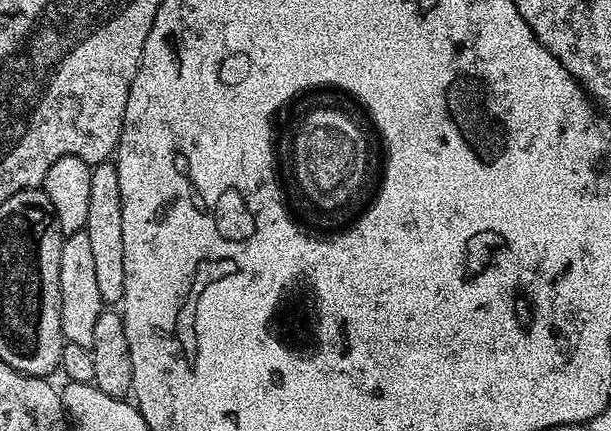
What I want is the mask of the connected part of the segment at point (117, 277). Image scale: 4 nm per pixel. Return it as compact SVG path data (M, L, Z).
M111 160L92 166L90 207L82 231L90 235L98 295L102 295L105 306L119 306L126 291L126 255L122 255L122 193L118 187L118 171Z

